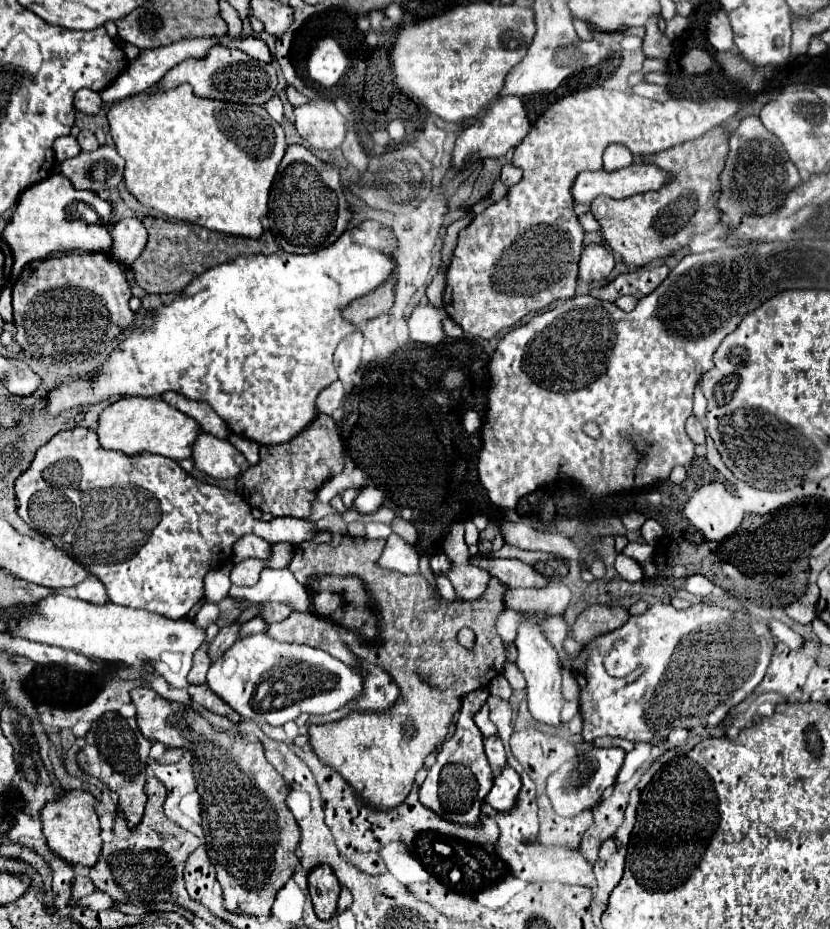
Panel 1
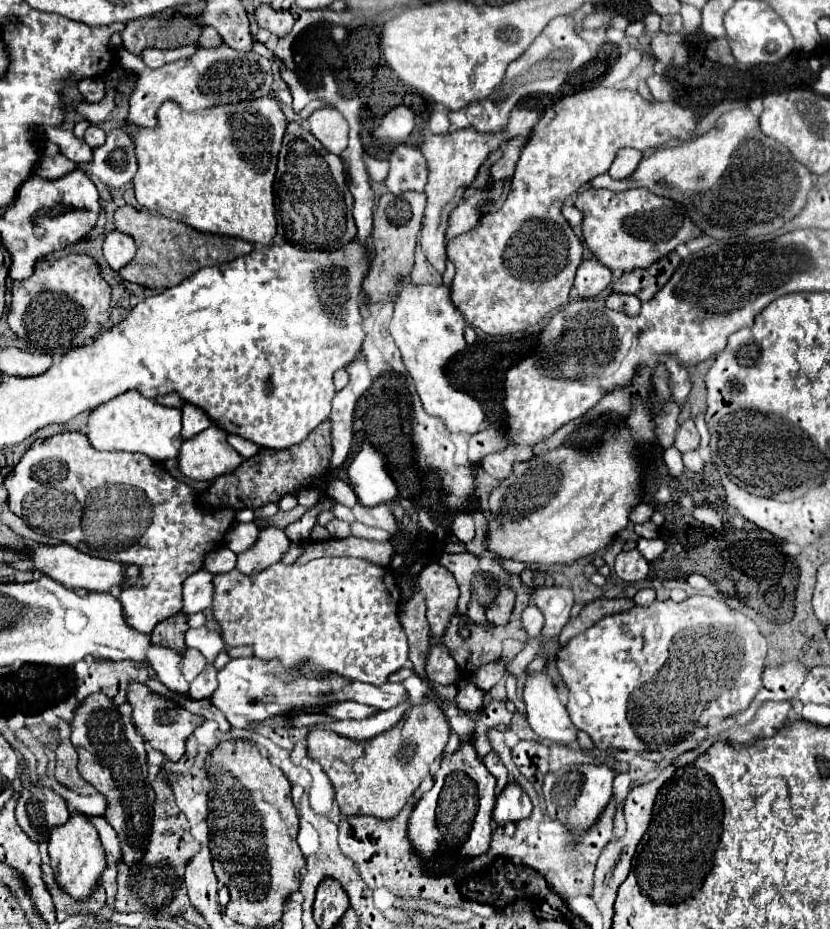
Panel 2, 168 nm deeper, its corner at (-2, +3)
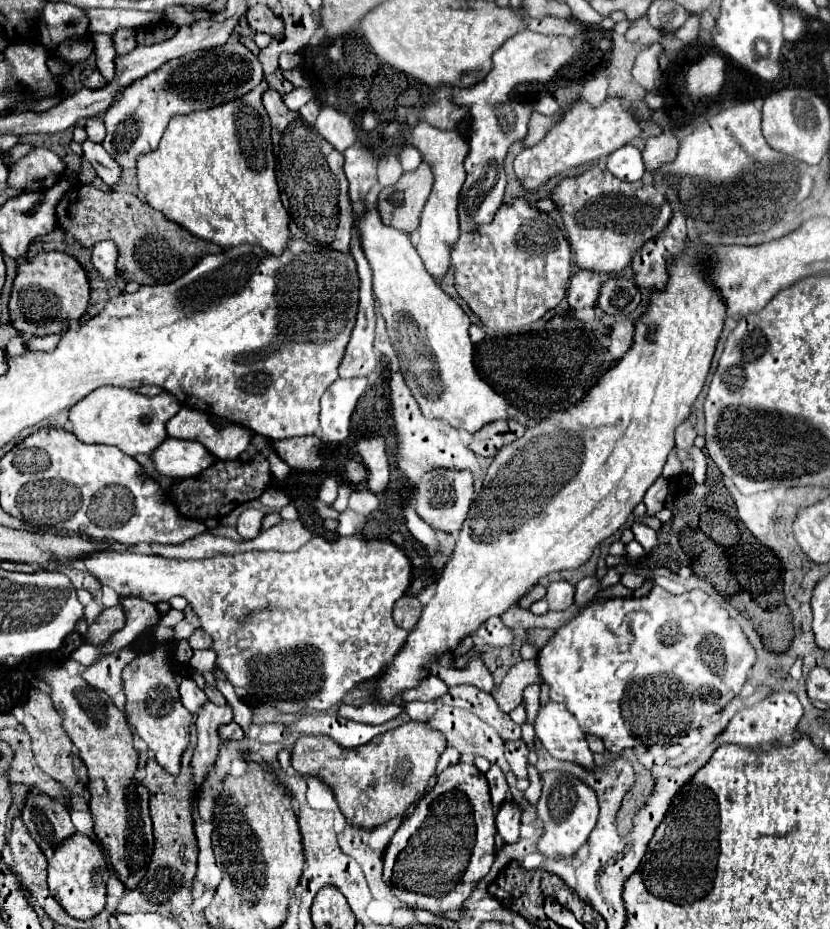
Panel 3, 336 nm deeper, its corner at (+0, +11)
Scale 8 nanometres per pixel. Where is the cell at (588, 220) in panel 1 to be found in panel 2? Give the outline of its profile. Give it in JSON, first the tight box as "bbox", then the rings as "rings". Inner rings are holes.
{"bbox":[561,193,583,227],"rings":[[[574,193],[568,198],[566,198],[561,208],[561,212],[563,216],[572,227],[580,226],[583,220],[583,215],[581,214],[581,212],[579,212],[579,210],[574,205],[576,197],[577,197],[577,193]]]}

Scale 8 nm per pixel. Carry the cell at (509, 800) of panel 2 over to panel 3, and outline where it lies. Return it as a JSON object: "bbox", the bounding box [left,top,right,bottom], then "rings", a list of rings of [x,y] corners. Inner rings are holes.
{"bbox":[495,800,521,844],"rings":[[[505,800],[495,816],[495,824],[497,824],[497,832],[501,834],[503,842],[511,844],[517,842],[519,838],[519,824],[521,824],[521,806],[515,800]]]}

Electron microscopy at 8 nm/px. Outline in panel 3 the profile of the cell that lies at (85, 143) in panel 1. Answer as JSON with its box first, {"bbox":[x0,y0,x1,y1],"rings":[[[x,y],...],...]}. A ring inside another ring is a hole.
{"bbox":[85,118,105,142],"rings":[[[89,118],[85,124],[85,130],[87,130],[87,136],[91,142],[103,142],[105,126],[103,126],[101,118]]]}

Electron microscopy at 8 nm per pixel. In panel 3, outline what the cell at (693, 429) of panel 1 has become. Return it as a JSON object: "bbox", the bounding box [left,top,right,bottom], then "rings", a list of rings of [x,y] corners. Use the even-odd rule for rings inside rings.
{"bbox":[675,420,697,450],"rings":[[[685,420],[685,422],[679,424],[679,428],[675,430],[675,444],[677,444],[677,448],[681,448],[681,450],[691,448],[695,436],[697,436],[697,434],[695,434],[693,424],[691,424],[689,420]]]}

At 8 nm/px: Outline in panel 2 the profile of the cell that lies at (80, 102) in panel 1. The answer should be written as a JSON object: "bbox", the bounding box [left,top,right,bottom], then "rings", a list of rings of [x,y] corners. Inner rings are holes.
{"bbox":[77,78,105,102],"rings":[[[87,78],[87,82],[79,82],[77,88],[87,102],[99,102],[105,96],[105,84],[101,78]]]}

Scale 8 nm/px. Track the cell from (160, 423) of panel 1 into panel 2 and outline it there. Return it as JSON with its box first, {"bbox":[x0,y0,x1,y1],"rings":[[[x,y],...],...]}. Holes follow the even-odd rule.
{"bbox":[87,392,183,462],"rings":[[[127,392],[111,402],[99,404],[87,418],[87,432],[91,446],[95,450],[123,450],[139,452],[155,462],[175,458],[183,444],[181,438],[181,410],[165,408],[155,400],[143,398],[139,392]]]}

